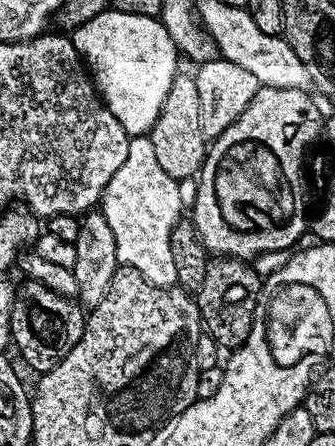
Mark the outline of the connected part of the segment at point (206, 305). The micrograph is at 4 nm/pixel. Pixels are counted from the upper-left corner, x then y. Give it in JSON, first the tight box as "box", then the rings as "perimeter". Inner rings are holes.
{"box":[196,256,263,352],"perimeter":[[[221,256],[209,259],[204,284],[196,293],[196,301],[198,311],[202,313],[203,327],[215,338],[213,341],[219,347],[227,346],[227,351],[233,352],[244,344],[244,340],[248,340],[248,332],[252,332],[254,309],[258,303],[262,283],[263,279],[258,277],[249,261]]]}

